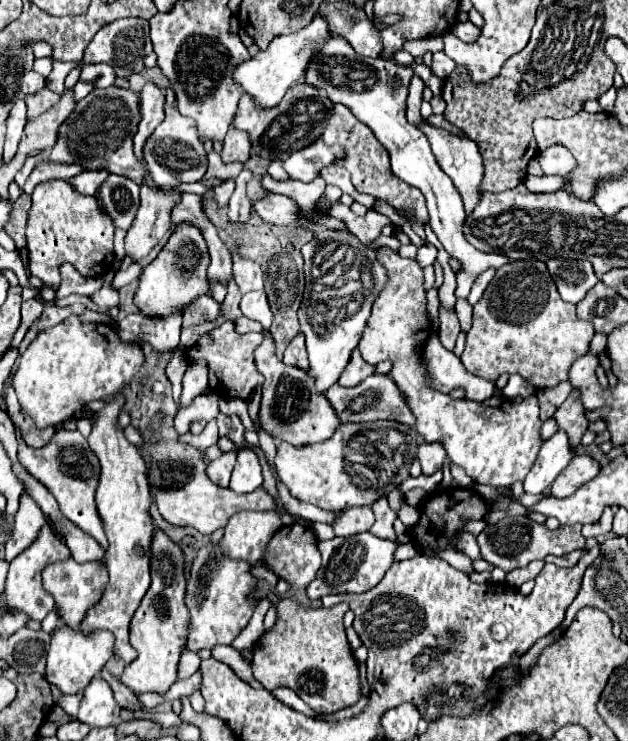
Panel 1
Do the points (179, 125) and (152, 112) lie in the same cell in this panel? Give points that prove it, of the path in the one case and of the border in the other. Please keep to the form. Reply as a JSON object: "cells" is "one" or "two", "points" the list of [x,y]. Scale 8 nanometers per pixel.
{"cells":"two","points":[[144,164],[143,152],[145,144],[149,136],[153,135],[155,128],[165,119],[164,105],[166,105]]}

